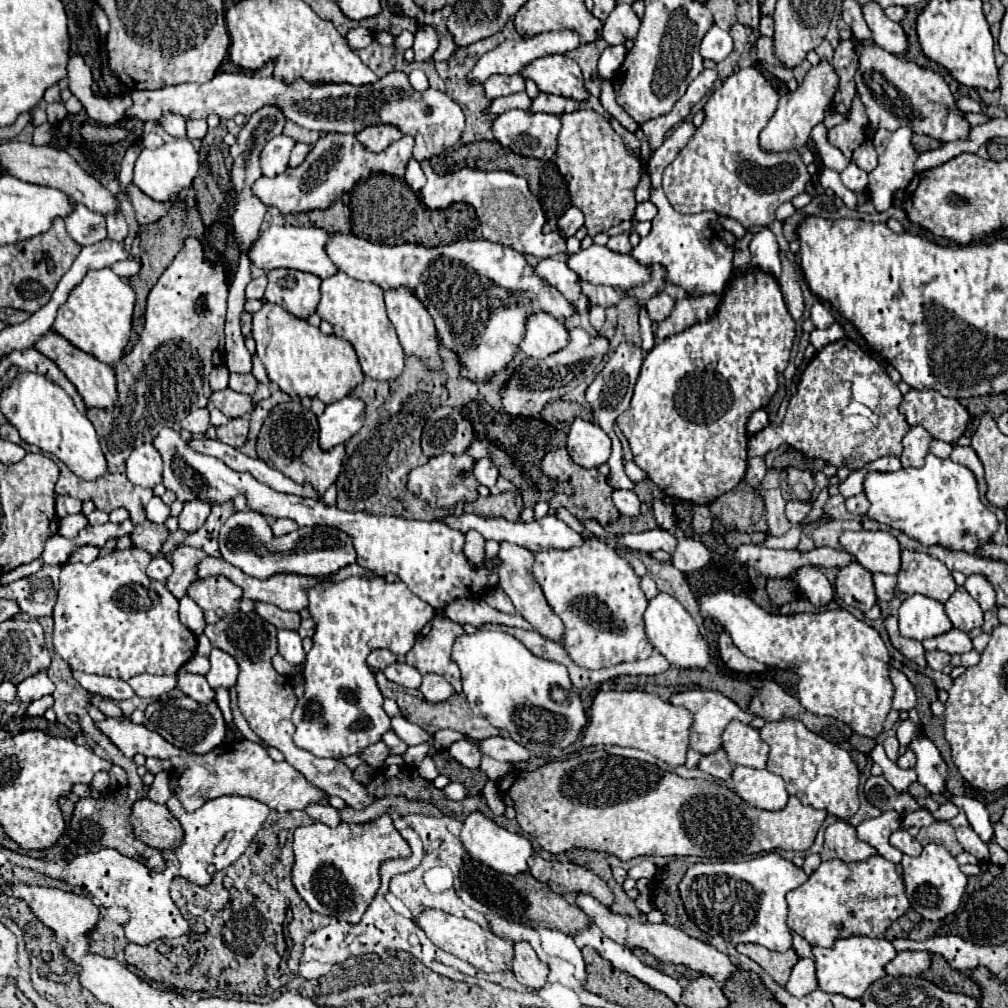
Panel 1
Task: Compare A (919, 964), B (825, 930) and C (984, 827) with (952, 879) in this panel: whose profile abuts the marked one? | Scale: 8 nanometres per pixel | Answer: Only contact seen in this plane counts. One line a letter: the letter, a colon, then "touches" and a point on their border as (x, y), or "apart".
A: apart
B: touches (905, 894)
C: apart

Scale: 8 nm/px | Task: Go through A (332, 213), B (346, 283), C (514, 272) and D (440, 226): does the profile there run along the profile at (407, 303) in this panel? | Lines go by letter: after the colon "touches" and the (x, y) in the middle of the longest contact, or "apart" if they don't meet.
A: apart
B: touches (392, 324)
C: touches (420, 300)
D: apart

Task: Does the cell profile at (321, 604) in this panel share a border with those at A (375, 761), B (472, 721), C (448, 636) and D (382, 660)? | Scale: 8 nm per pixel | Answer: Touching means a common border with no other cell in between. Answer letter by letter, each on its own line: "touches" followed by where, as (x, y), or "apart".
A: touches (368, 746)
B: touches (378, 685)
C: touches (418, 634)
D: touches (378, 648)

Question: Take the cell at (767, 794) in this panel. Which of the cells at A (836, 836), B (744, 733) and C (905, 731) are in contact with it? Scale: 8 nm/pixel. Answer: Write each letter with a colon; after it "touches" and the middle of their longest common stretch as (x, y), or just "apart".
A: apart
B: touches (749, 766)
C: apart

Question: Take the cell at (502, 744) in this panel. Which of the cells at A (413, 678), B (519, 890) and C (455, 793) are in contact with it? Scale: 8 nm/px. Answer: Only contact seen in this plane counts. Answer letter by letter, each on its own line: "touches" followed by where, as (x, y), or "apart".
A: apart
B: apart
C: apart

